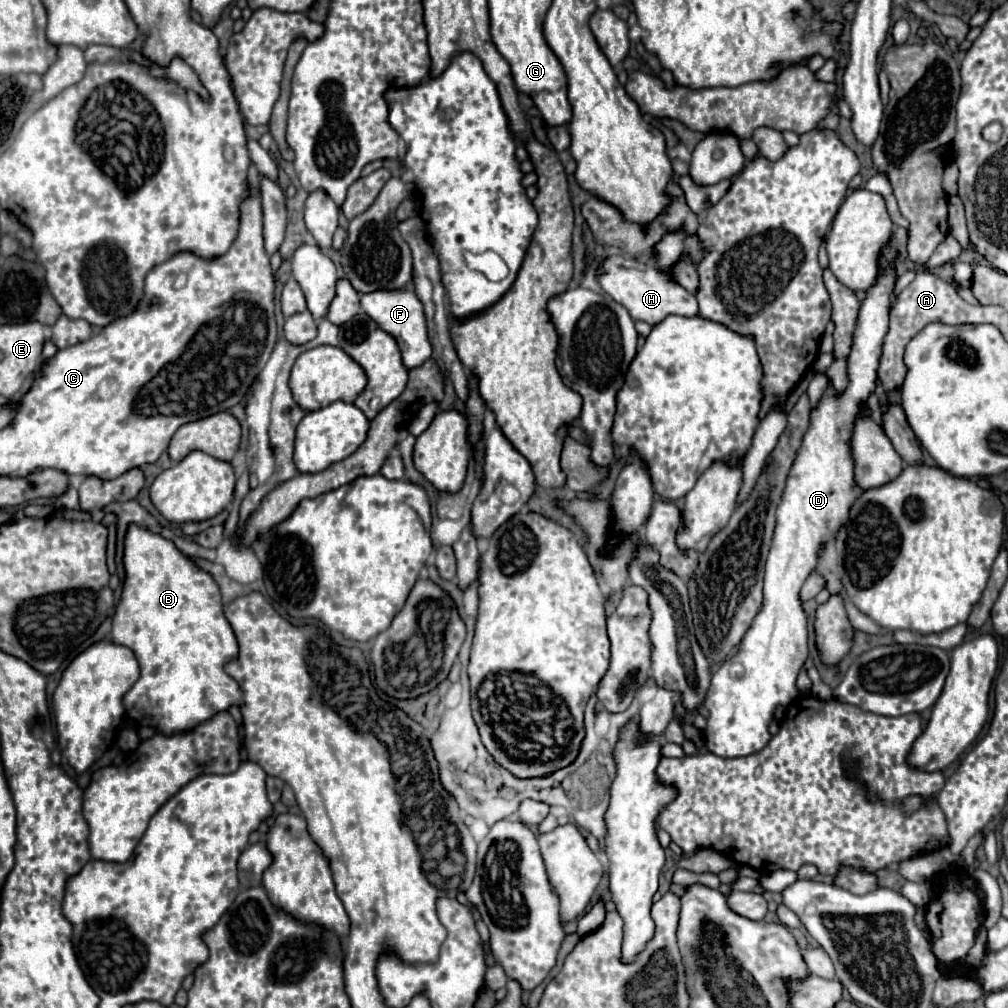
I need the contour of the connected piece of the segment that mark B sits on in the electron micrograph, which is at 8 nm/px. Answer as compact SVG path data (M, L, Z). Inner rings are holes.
M130 525L124 541L124 591L112 619L112 641L134 651L140 665L140 679L124 695L122 703L128 717L144 717L162 735L186 733L196 725L212 719L220 711L228 711L232 705L244 703L240 685L226 675L224 665L238 655L238 643L230 623L222 613L220 591L214 579L202 569L194 569L190 559L184 557L172 541L158 533Z

